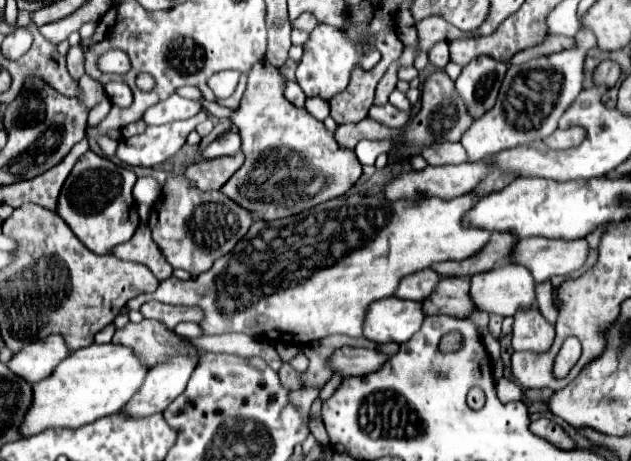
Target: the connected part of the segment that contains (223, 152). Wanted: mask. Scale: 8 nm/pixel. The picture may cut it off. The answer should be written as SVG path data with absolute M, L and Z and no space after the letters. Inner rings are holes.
M227 132L221 138L215 138L203 152L205 158L219 158L219 156L235 156L241 150L241 136L237 132Z

